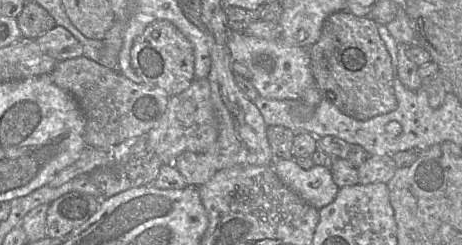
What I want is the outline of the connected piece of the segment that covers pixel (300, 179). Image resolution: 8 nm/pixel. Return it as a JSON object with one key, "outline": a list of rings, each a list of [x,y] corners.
{"outline":[[[282,160],[273,165],[280,180],[316,209],[330,204],[339,187],[332,178],[329,167],[314,165],[305,170],[295,160]]]}

